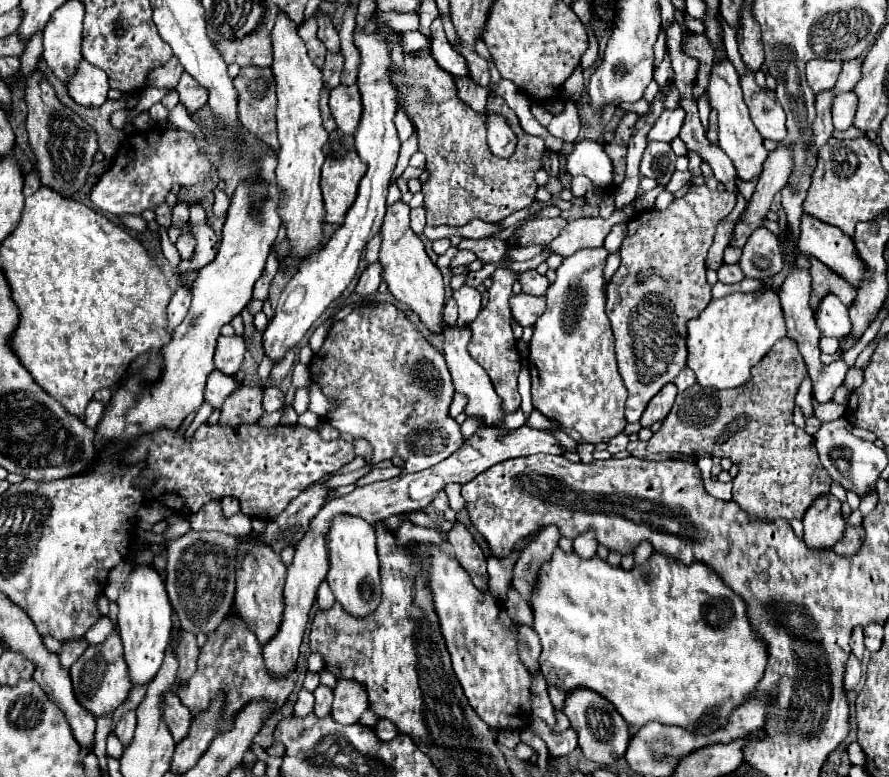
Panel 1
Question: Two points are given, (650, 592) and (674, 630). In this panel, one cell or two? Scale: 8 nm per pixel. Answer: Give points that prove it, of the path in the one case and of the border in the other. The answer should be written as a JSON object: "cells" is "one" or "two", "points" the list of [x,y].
{"cells":"one","points":[[664,610]]}

